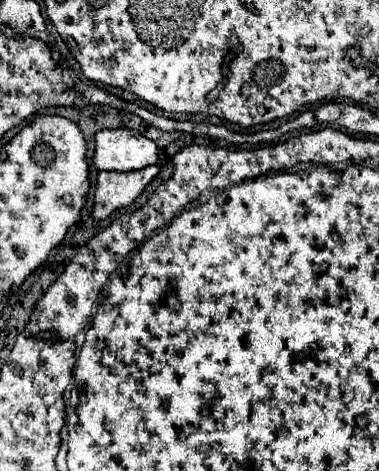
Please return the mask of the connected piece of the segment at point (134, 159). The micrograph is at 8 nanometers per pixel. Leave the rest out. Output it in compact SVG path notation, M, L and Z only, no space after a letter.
M103 129L95 133L93 165L99 171L139 171L155 165L157 145L131 129Z

